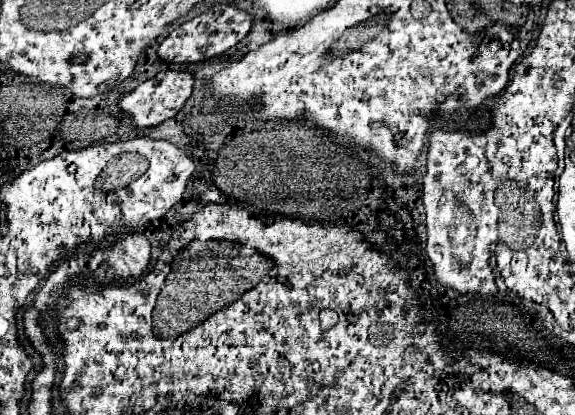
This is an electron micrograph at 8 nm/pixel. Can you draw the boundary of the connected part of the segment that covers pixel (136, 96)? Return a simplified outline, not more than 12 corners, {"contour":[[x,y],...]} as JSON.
{"contour":[[158,72],[118,102],[136,128],[174,118],[192,94],[188,72]]}

